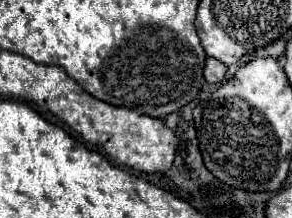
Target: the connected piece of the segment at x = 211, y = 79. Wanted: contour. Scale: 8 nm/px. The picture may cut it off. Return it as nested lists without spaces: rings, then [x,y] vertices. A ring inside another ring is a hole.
[[[211,57],[207,59],[205,71],[203,71],[207,83],[211,83],[211,85],[219,85],[219,83],[223,83],[223,81],[225,81],[225,73],[227,73],[227,67],[225,67],[223,63],[219,63],[219,61],[211,59]]]

